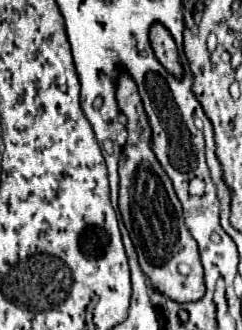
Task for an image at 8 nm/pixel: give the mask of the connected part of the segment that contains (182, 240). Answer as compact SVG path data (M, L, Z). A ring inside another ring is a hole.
M125 73L117 81L117 103L121 113L127 117L129 131L129 139L119 159L119 211L133 241L133 247L139 255L141 271L149 279L151 287L161 295L177 303L199 301L205 295L205 289L197 243L185 227L183 209L173 191L171 179L167 177L151 149L151 125L147 121L141 97L137 93L137 85ZM181 263L189 265L189 275L179 273L177 267Z

